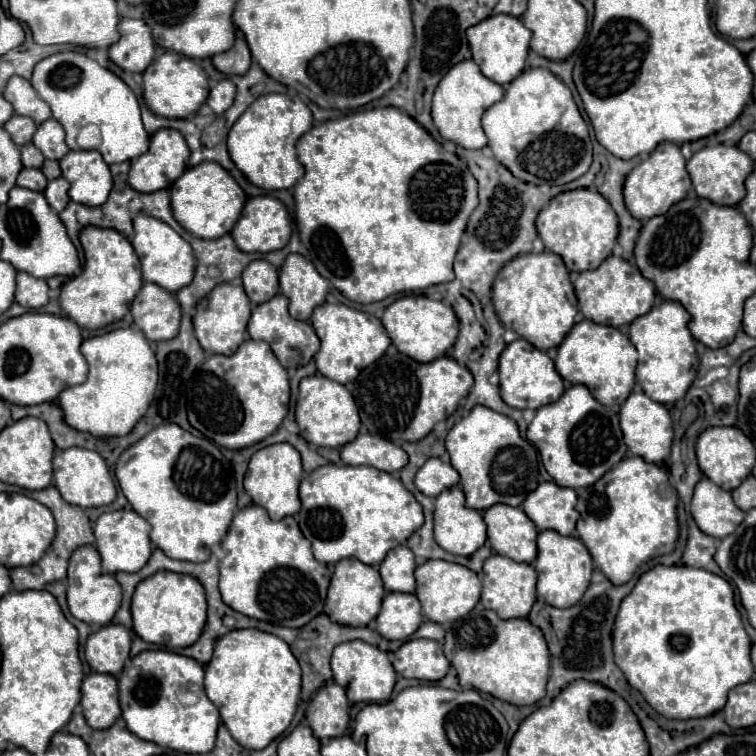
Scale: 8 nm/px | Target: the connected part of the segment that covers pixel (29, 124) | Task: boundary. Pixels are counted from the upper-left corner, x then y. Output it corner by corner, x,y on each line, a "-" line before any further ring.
13,115
7,123
5,123
5,129
9,131
9,135
13,137
13,141
17,145
25,145
33,139
33,133
37,131
37,125
33,123
33,119
27,119
27,117
21,117
21,115

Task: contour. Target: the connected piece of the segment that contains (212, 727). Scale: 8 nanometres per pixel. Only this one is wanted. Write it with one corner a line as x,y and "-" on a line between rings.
143,651
127,661
119,677
119,705
127,729
139,739
181,753
209,753
215,747
219,711
203,689
203,665
171,651

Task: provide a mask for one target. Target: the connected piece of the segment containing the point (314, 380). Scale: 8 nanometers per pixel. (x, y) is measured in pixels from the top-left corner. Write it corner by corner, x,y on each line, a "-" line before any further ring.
313,375
305,377
299,385
299,399
297,399
297,409
295,409
295,419
299,425
301,437
315,445
315,447
343,447
345,443
353,441
359,433
359,411
353,401
353,395
337,381
331,381
323,375

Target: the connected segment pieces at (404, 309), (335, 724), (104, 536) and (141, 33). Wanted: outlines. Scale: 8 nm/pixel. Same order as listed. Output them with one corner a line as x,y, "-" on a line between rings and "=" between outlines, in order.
409,295
409,297
397,299
395,303
391,303
385,309
385,315
381,321
383,321
383,327
387,329
393,345
403,355
407,355
419,363
429,363
437,357
443,357
447,353
447,349
455,343
457,333
459,333
459,321
457,321
451,305
433,301
425,295
=
327,681
307,707
307,723
317,739
341,737
349,725
349,701
335,681
=
133,509
103,513
95,521
93,531
95,531
95,539
97,539
95,545
97,545
97,551
99,551
99,557
101,557
103,573
109,573
109,575
115,575
119,571
137,573
149,561
149,557
153,553
153,545
151,545
151,539
149,539
151,525
141,515
137,515
=
123,17
119,21
121,39
109,47
111,61
131,73
143,73
155,55
151,27
143,19

